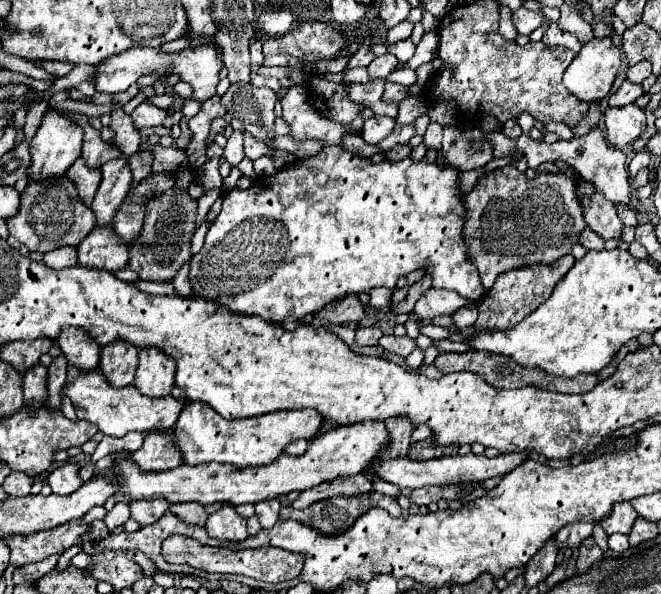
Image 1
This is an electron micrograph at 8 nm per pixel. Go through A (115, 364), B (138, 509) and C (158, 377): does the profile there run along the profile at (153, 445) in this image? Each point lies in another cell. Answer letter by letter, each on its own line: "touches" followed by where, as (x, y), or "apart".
A: apart
B: apart
C: apart

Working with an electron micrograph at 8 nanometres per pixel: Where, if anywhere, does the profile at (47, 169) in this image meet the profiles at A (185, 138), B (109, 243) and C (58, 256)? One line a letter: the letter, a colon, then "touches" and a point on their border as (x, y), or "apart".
A: apart
B: apart
C: apart

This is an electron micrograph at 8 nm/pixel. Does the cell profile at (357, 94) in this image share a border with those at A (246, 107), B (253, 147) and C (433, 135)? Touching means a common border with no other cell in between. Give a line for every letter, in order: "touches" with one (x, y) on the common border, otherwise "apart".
A: apart
B: apart
C: apart

